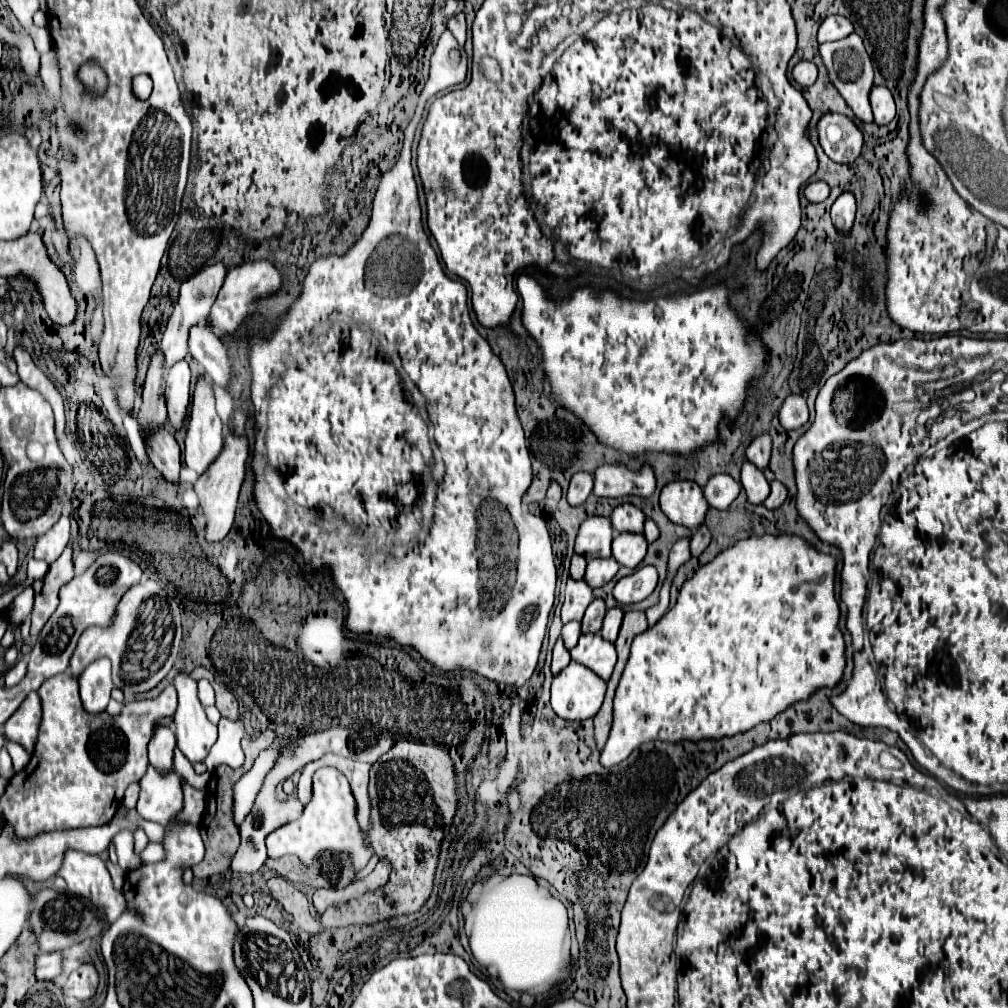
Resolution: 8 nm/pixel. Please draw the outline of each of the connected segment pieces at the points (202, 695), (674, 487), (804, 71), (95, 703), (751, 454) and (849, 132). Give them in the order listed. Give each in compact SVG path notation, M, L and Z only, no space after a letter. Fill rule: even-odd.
M198 680L198 700L202 702L202 706L214 704L214 690L208 680Z
M678 480L664 486L660 494L660 508L670 522L692 530L704 524L708 504L704 502L702 488L696 486L696 482Z
M798 62L794 68L792 68L792 78L800 84L800 86L812 86L812 82L816 82L816 76L818 76L818 68L812 64L812 62Z
M100 658L86 666L84 676L78 680L80 684L80 698L84 710L90 714L100 714L106 710L110 692L112 692L112 678L110 678L110 660Z
M770 434L758 436L746 450L746 458L760 470L764 470L770 462L770 450L772 450L772 438Z
M824 114L818 122L818 134L824 152L840 164L854 162L862 152L862 132L846 116Z

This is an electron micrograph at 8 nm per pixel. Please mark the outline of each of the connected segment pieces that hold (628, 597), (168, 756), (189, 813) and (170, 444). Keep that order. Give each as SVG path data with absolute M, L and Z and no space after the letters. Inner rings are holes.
M642 566L634 570L630 576L618 580L612 590L612 596L618 604L636 604L652 594L658 582L658 572L654 566Z
M160 724L156 734L150 740L150 746L148 746L150 764L158 772L166 774L168 770L174 768L174 750L176 750L176 736L174 736L174 732L168 726Z
M180 777L182 792L184 793L184 812L182 818L194 824L202 822L204 810L206 810L206 790L198 790L194 786L190 786L184 778Z
M160 430L156 438L152 438L152 446L146 446L150 462L162 474L164 480L178 484L180 480L180 446L172 434Z

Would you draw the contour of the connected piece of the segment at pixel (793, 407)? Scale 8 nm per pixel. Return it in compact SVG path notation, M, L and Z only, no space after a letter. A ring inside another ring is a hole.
M790 394L778 412L778 420L784 430L802 428L808 422L808 406L806 406L804 398Z

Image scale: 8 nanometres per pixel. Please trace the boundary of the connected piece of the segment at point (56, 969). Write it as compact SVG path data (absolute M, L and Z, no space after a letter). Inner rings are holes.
M38 952L36 954L36 968L34 968L36 980L48 982L48 980L54 980L60 972L62 972L62 958L58 952L52 952L52 954Z

